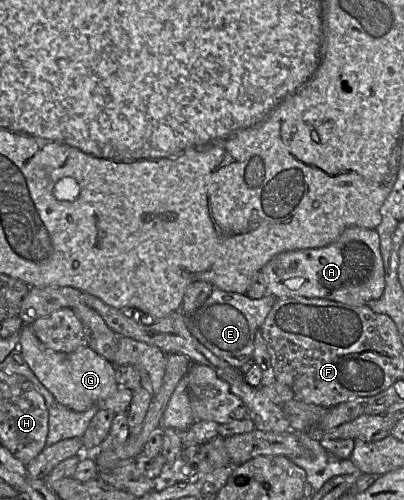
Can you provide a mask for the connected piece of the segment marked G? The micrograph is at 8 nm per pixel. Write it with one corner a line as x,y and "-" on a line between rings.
25,324
19,332
18,346
24,360
39,381
59,403
73,411
82,412
95,404
101,405
119,387
112,362
99,356
88,346
78,347
69,353
56,352
44,345
35,336
30,325

